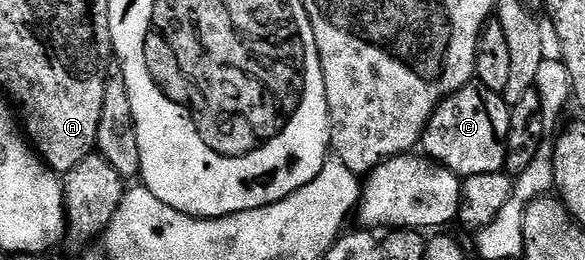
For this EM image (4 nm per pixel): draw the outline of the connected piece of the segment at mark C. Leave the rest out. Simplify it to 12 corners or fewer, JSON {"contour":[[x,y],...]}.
{"contour":[[470,84],[441,101],[420,149],[462,180],[505,170],[511,107]]}

